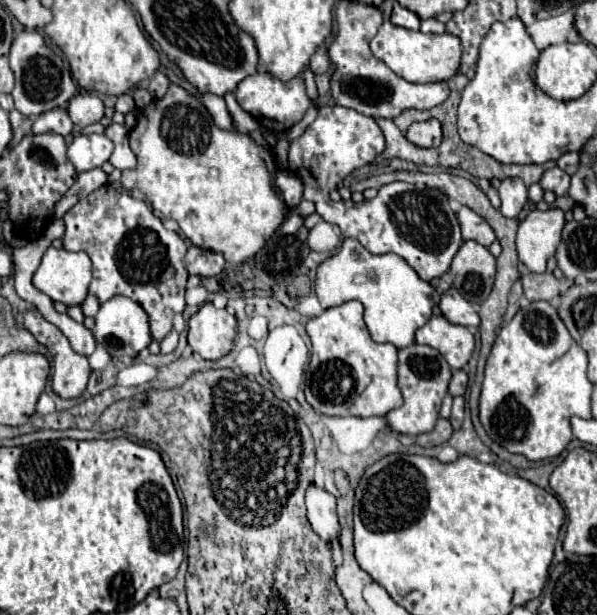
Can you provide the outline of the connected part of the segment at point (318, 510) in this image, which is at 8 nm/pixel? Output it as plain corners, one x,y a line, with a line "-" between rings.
311,485
305,495
305,505
307,505
307,519
313,531
321,539
325,539
325,543
333,543
335,539
339,539
341,527
335,513
335,497

